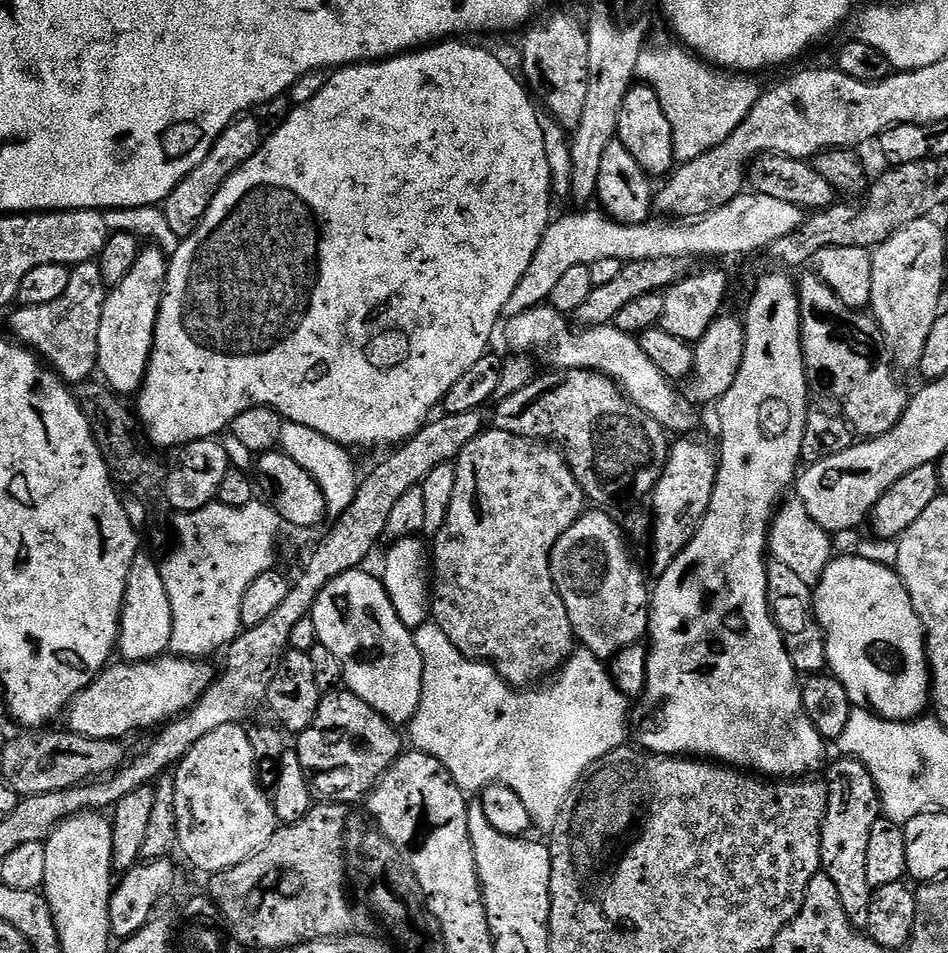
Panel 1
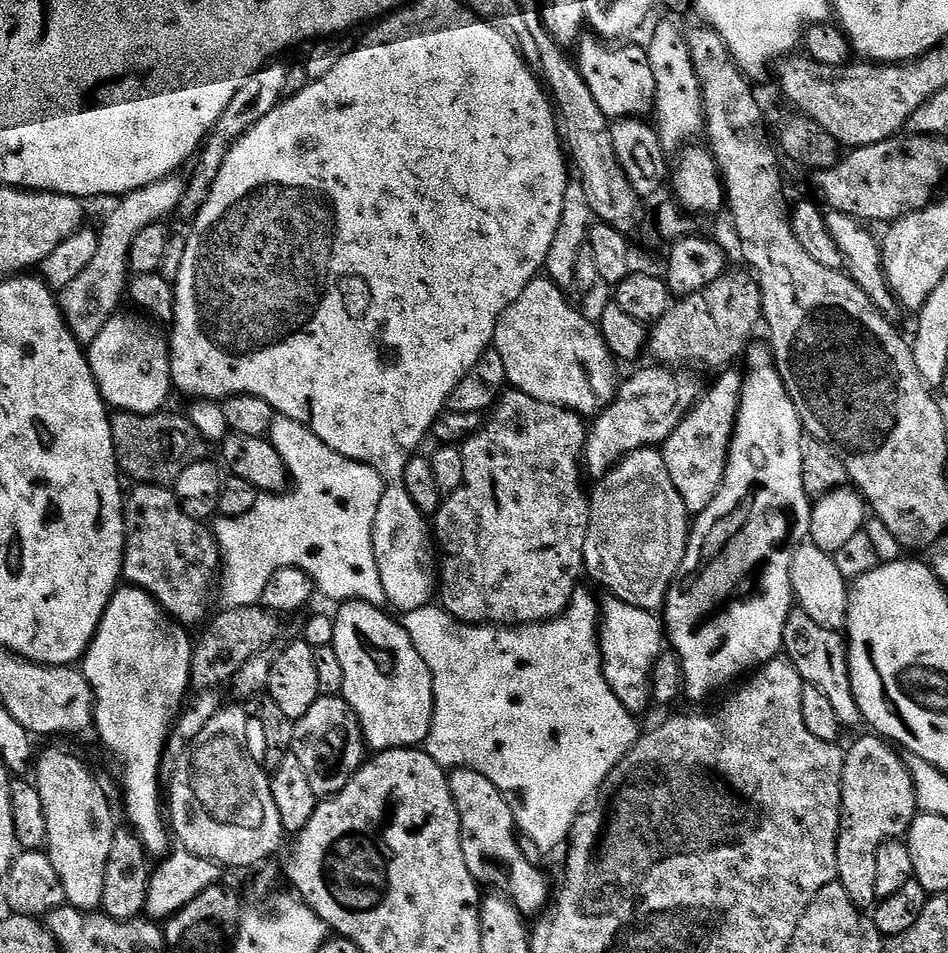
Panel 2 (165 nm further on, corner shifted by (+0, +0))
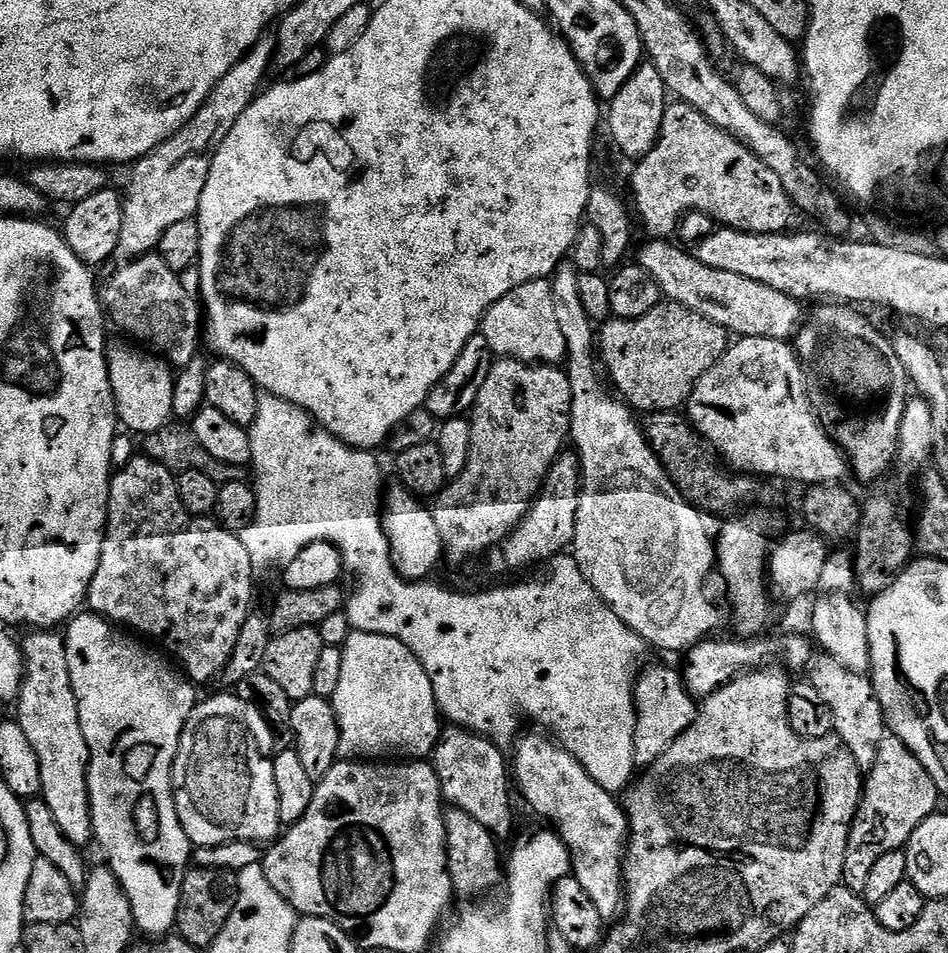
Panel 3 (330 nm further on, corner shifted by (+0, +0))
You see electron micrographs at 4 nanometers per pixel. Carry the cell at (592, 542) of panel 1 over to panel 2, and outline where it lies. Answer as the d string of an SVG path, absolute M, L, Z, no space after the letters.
M608 596L605 601L600 604L600 661L604 664L604 677L628 712L641 714L647 710L652 700L652 671L660 653L665 651L666 632L657 613L630 606L630 602L622 602L616 596Z

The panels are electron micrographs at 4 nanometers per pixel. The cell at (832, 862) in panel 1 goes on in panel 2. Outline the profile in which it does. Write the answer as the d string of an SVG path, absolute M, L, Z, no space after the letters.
M875 734L867 735L847 745L844 754L840 833L836 851L837 881L846 894L850 894L850 902L862 910L875 909L878 903L874 890L878 846L887 840L907 837L908 827L918 815L915 783L905 757L889 741Z

